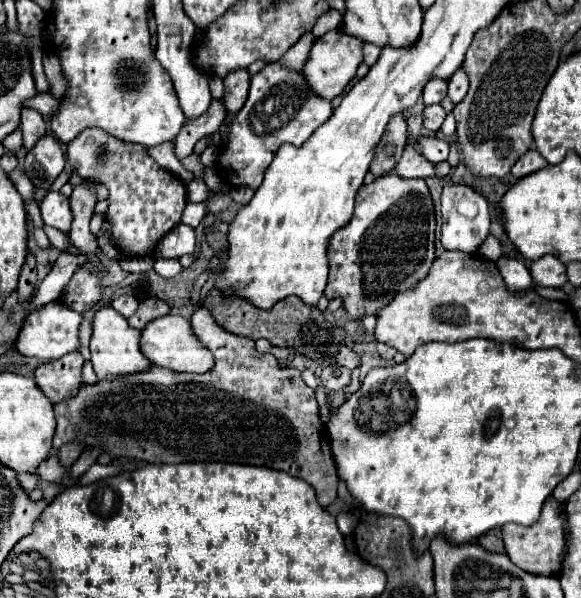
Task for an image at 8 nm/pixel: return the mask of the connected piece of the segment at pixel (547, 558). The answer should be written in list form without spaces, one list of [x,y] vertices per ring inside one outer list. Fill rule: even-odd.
[[[548,498],[544,502],[542,508],[542,516],[536,524],[532,526],[516,526],[516,524],[508,524],[502,528],[504,534],[504,552],[508,554],[508,558],[520,566],[522,570],[530,572],[530,574],[542,574],[542,576],[556,576],[560,570],[560,554],[564,550],[564,504],[558,502],[556,498]]]

